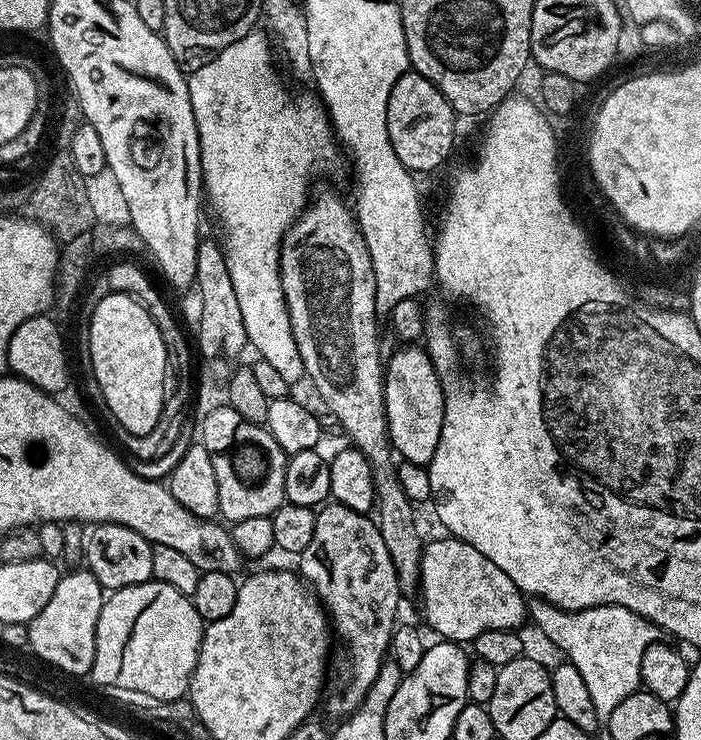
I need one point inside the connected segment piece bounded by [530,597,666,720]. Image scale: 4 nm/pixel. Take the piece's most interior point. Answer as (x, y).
(605, 644)

